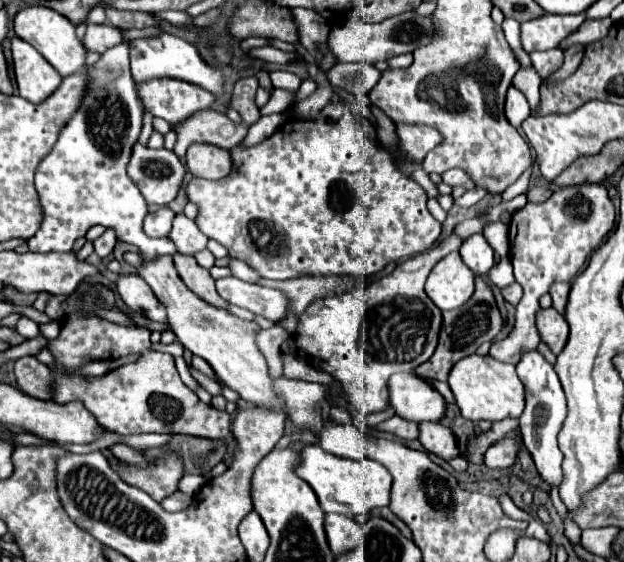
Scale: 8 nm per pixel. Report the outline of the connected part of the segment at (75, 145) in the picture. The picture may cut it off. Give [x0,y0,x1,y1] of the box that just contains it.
[27,39,177,259]

